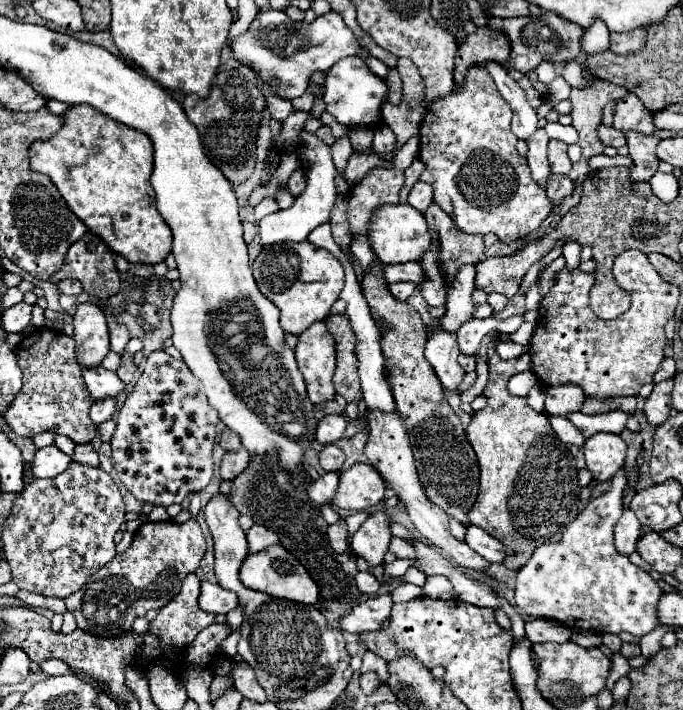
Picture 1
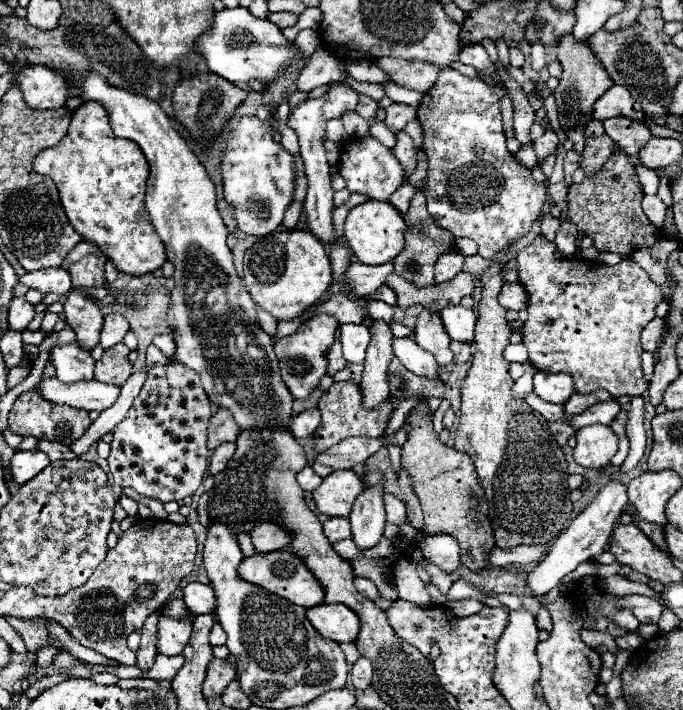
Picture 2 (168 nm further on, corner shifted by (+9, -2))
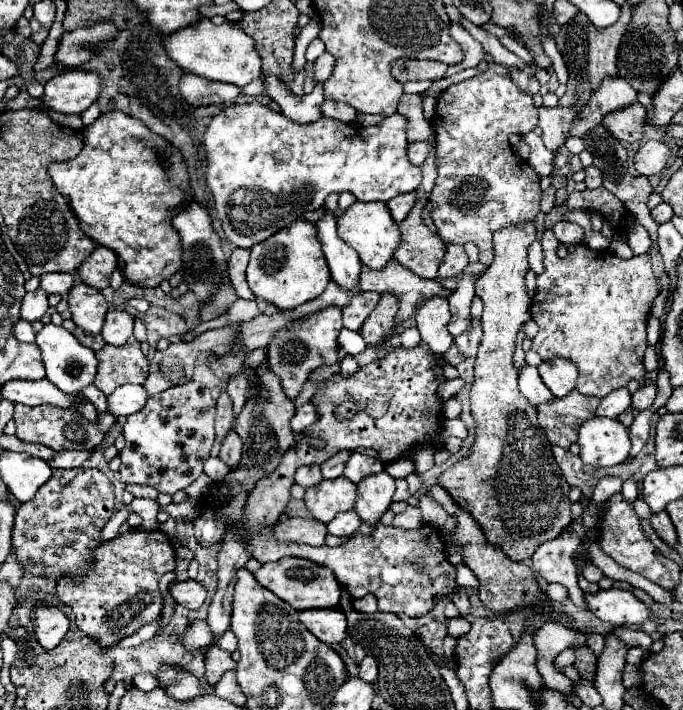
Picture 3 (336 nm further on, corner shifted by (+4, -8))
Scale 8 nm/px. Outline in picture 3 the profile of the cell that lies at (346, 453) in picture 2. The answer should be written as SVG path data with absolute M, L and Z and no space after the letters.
M343 450L343 452L331 456L327 462L321 464L323 478L337 478L337 476L341 476L343 470L345 470L347 460L349 460L349 452L347 452L347 450Z

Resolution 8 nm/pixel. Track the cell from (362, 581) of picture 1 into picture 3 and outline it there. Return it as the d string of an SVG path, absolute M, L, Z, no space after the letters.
M367 594L367 596L359 598L359 600L353 600L353 608L371 614L371 612L377 612L377 600L375 600L373 594Z

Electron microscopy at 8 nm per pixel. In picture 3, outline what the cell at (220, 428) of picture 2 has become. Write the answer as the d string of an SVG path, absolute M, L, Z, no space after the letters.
M223 390L217 398L217 416L215 416L215 432L217 432L217 438L215 438L215 444L211 448L211 456L217 456L219 454L219 448L221 448L221 442L223 438L227 436L227 432L233 428L233 402L229 398L229 394Z

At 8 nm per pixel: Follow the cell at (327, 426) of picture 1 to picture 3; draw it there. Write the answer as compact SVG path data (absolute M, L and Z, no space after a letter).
M307 402L307 404L303 404L301 408L297 408L297 410L295 410L295 416L291 418L291 428L293 428L293 432L301 434L301 432L305 430L305 426L313 424L315 420L317 420L315 406L313 406L311 402Z

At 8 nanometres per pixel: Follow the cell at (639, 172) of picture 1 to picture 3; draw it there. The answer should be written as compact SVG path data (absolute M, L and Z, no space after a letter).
M635 102L633 106L625 106L625 110L615 110L613 114L603 118L603 126L621 142L637 142L643 138L643 120L647 112Z

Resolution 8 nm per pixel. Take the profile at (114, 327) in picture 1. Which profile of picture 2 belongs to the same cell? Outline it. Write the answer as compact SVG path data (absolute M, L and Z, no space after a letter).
M120 314L104 316L104 328L102 328L102 338L100 338L102 348L106 350L106 348L116 346L118 342L122 342L126 332L128 332L128 322L124 316Z

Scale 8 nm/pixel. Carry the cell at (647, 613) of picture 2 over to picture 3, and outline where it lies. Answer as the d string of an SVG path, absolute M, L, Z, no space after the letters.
M619 588L599 590L595 594L585 592L585 602L589 612L613 626L629 626L653 618L643 602L639 602L631 592Z

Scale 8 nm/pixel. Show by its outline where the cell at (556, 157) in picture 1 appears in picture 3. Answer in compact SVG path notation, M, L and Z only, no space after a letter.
M539 106L539 126L543 130L543 142L545 142L547 150L553 152L565 144L565 138L567 138L567 132L569 132L569 126L571 126L575 114L577 114L577 110L573 110L573 108Z

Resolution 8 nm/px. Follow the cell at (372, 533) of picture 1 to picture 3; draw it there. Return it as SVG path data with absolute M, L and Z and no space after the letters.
M387 472L369 474L357 484L355 510L363 522L373 526L391 506L395 492L395 480Z

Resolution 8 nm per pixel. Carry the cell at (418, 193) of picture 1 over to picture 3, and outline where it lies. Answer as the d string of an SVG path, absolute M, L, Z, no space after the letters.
M407 192L407 194L401 194L401 196L395 196L387 202L387 208L391 212L391 218L399 224L407 214L409 210L413 208L415 204L415 192Z

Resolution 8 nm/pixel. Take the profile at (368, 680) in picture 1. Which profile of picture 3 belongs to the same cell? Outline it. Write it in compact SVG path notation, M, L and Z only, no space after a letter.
M365 656L361 660L361 664L359 664L359 670L361 670L359 672L359 678L363 678L365 682L373 684L377 680L377 662L375 662L373 656Z

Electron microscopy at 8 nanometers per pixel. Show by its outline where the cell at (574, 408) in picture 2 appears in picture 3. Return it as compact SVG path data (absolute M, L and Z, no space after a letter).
M573 390L565 398L551 398L549 402L537 406L537 420L551 444L569 450L569 446L577 442L579 426L595 416L597 406L597 398L583 396Z

